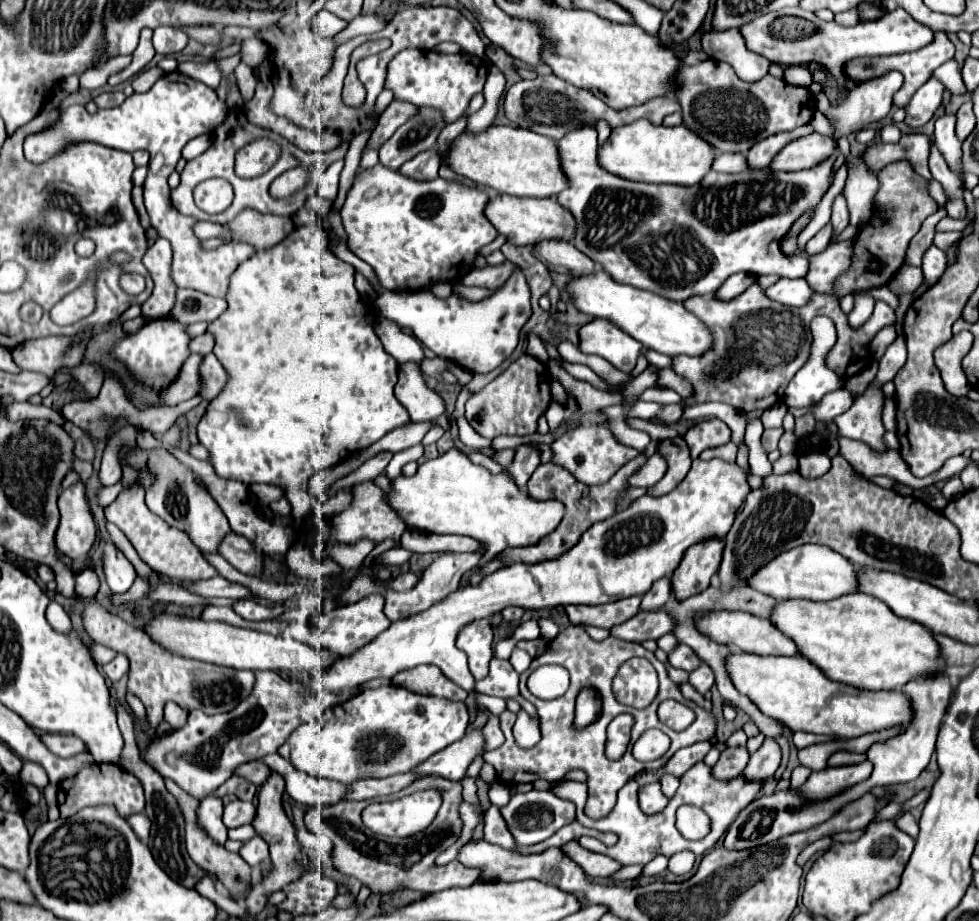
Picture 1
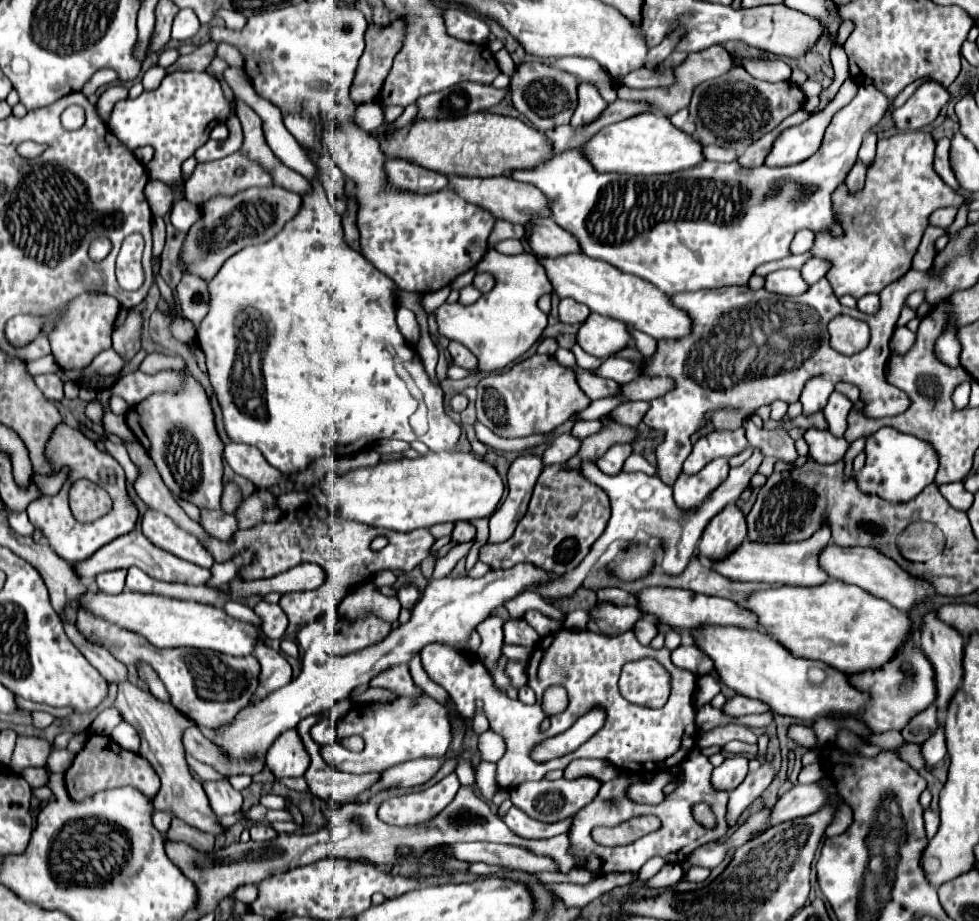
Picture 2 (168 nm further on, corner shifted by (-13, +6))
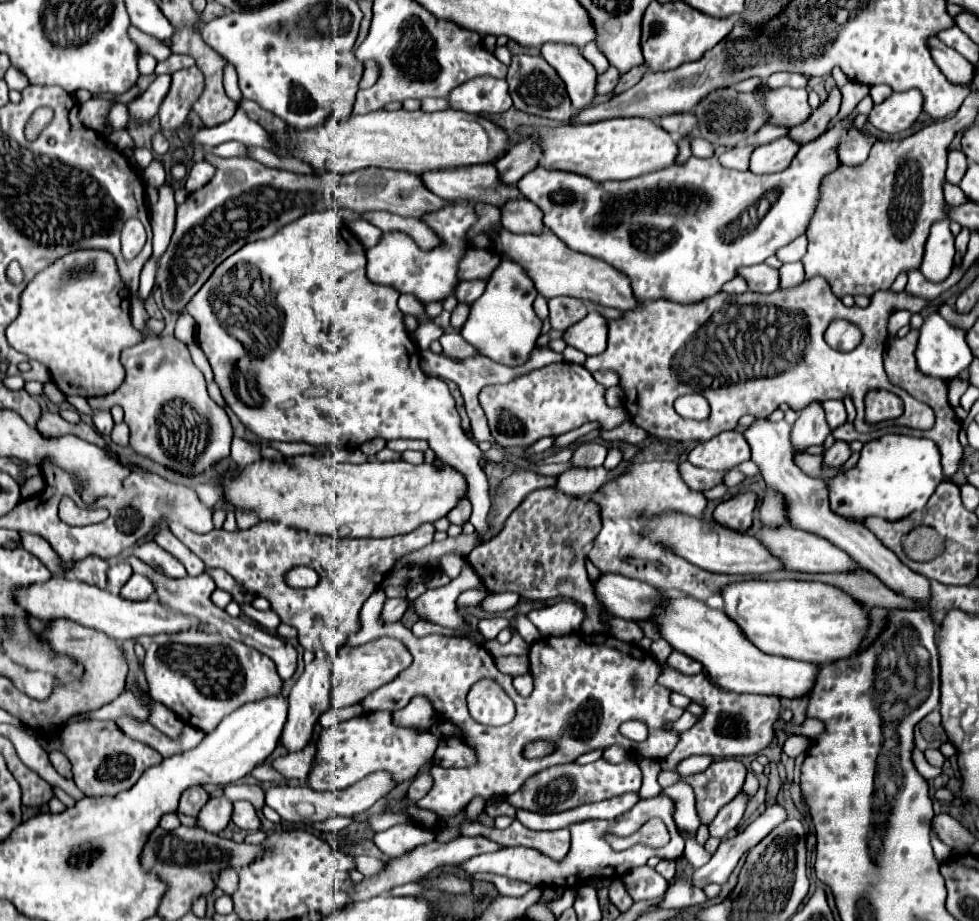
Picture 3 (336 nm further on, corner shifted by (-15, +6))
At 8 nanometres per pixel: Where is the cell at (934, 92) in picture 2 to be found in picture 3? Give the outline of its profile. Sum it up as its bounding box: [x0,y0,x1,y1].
[867,89,923,135]

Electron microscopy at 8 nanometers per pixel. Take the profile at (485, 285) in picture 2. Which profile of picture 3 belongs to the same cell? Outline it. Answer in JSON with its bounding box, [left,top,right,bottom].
[455,281,485,303]

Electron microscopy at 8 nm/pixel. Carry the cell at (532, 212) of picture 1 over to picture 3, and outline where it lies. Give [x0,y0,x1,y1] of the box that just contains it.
[421,165,519,207]

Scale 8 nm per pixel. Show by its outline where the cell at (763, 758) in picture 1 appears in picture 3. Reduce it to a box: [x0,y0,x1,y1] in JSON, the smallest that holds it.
[709,793,747,839]

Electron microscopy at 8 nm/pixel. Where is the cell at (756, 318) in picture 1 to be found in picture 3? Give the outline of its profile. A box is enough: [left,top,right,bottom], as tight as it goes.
[585,277,935,441]

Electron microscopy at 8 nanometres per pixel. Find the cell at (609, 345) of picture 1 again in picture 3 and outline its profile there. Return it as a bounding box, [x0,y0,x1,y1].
[563,311,607,355]

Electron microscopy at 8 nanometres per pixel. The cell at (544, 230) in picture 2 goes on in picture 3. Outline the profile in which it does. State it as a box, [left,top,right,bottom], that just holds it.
[501,197,545,233]

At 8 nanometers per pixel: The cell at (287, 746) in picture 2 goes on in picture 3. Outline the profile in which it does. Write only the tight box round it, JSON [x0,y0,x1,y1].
[283,677,333,751]

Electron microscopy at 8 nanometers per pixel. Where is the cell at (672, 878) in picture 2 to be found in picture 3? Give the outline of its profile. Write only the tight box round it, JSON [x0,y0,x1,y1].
[619,865,667,901]

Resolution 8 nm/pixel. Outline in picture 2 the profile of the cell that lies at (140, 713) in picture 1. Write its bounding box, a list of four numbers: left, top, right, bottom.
[186,753,223,781]

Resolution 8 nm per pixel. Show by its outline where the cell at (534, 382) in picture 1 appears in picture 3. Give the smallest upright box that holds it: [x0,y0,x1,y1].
[479,361,627,447]

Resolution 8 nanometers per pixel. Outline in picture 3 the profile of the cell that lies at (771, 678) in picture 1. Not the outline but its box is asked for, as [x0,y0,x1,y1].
[651,597,817,699]

